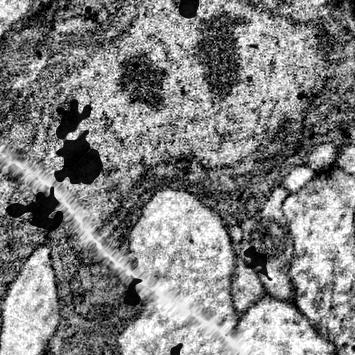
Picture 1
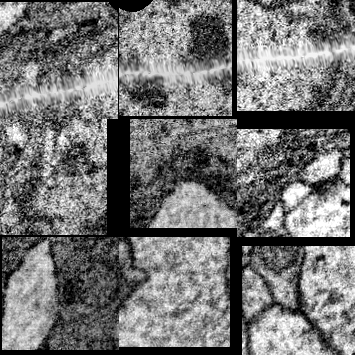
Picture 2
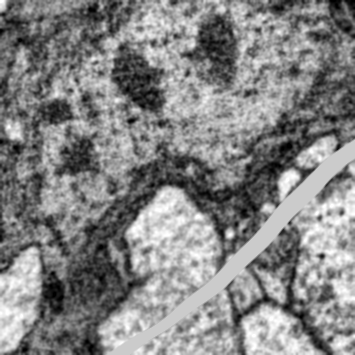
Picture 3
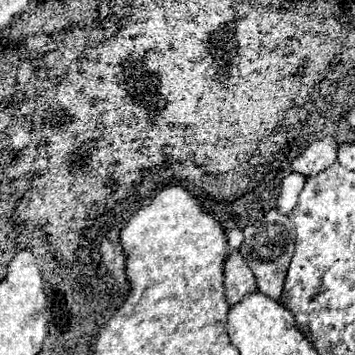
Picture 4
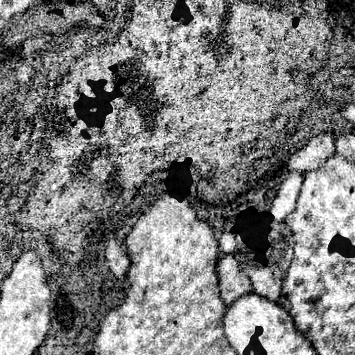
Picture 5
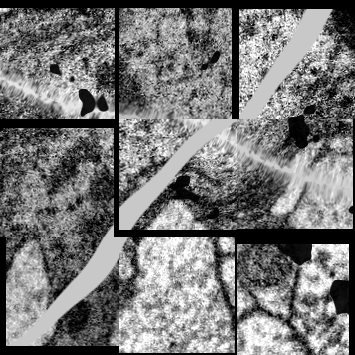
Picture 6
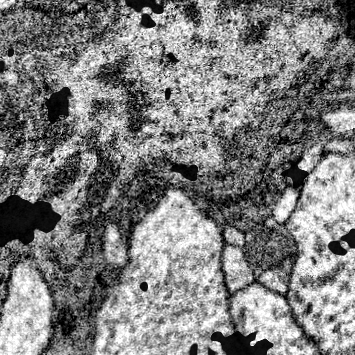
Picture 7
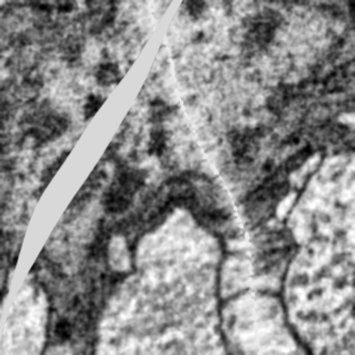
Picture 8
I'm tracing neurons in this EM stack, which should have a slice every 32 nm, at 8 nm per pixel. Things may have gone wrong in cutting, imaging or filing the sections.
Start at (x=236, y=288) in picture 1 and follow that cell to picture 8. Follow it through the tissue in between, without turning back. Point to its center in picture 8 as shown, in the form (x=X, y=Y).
(x=234, y=282)

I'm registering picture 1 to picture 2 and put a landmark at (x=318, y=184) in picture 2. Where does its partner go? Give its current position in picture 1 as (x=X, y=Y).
(x=315, y=172)

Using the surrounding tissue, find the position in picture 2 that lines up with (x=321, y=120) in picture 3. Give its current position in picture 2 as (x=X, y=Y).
(x=324, y=134)

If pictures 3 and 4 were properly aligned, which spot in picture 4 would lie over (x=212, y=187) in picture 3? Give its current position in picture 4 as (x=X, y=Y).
(x=220, y=191)

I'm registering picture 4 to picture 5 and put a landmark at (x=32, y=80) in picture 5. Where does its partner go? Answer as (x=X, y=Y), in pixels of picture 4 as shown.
(x=28, y=78)

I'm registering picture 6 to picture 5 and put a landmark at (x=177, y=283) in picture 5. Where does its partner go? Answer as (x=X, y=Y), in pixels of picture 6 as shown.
(x=186, y=290)

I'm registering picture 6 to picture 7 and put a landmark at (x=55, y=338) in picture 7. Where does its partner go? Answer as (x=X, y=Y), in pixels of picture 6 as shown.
(x=61, y=333)

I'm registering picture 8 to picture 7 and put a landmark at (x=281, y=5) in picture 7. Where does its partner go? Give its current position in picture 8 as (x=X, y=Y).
(x=291, y=2)

